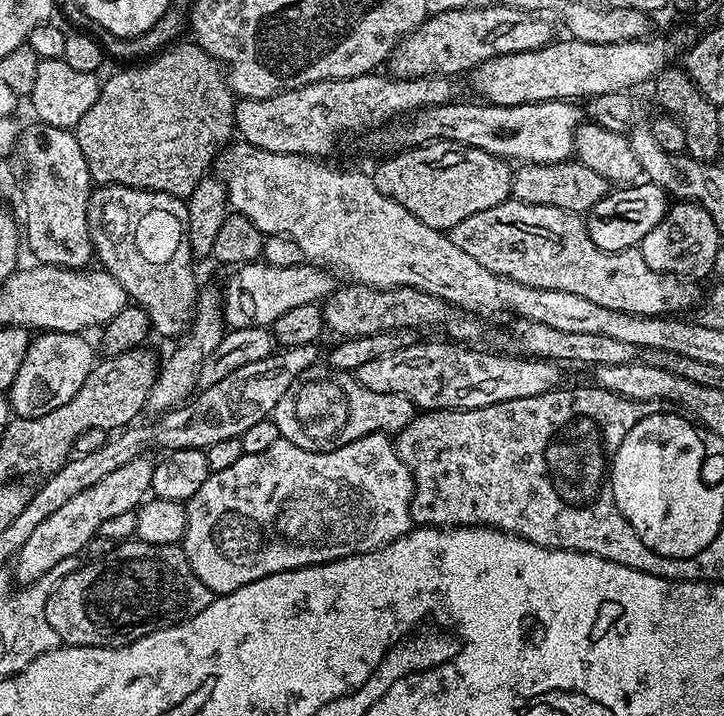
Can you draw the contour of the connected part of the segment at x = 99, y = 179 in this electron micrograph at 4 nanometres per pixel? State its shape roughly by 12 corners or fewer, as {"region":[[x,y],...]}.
{"region":[[180,42],[101,83],[74,133],[97,185],[186,198],[236,132]]}

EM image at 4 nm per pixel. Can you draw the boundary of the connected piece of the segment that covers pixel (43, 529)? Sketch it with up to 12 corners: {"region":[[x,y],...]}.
{"region":[[141,454],[39,523],[14,557],[21,585],[85,551],[152,486]]}

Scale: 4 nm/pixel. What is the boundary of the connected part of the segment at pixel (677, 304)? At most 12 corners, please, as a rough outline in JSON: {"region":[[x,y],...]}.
{"region":[[509,198],[455,246],[496,276],[607,310],[696,308],[639,247],[598,250],[577,213]]}

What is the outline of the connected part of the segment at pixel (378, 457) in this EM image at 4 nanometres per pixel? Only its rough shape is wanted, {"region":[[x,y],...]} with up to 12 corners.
{"region":[[391,435],[209,472],[182,547],[216,596],[413,527]]}

